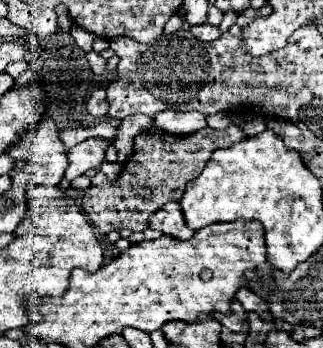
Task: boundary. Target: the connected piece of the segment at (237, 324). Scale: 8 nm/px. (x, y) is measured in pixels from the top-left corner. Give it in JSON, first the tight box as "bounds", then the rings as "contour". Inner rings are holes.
{"bounds":[214,301,248,331],"contour":[[[240,301],[232,305],[232,315],[214,315],[222,325],[226,325],[230,331],[248,331],[248,311],[242,307]]]}

